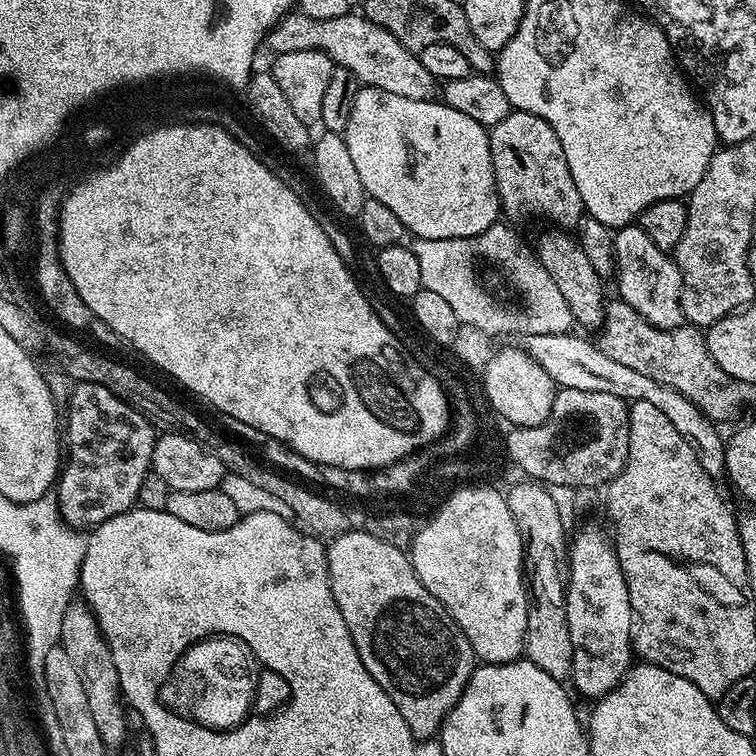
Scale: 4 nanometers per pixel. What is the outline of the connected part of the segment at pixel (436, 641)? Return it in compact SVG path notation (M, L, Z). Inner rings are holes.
M349 530L331 541L326 551L330 590L338 610L342 610L342 618L346 618L350 638L354 638L354 646L362 658L362 666L366 666L374 682L390 694L390 702L394 702L394 706L398 706L398 714L406 718L406 726L410 726L413 737L435 737L445 718L462 698L472 671L478 666L478 657L466 634L462 634L442 602L438 602L438 598L422 586L405 549L386 546L386 542L378 542L378 538L373 538L371 534Z

